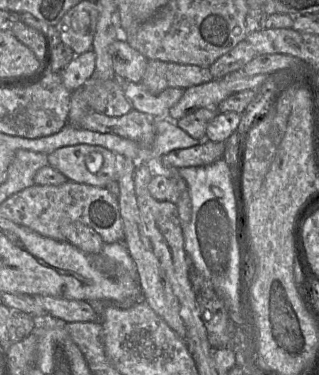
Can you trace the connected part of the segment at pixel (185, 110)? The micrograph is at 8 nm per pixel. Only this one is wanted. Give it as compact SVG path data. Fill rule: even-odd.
M222 79L192 86L185 89L181 99L170 109L168 118L177 121L200 108L217 109L218 105L233 93L235 92L226 88Z

